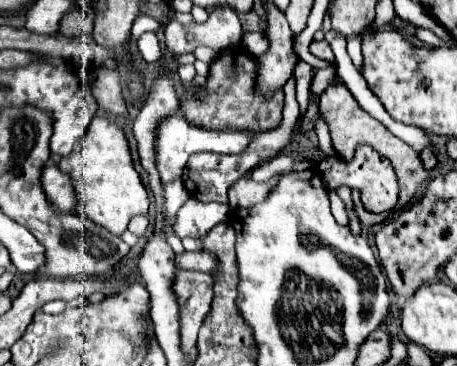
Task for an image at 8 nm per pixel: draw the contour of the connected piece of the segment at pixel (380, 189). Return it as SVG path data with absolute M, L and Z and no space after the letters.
M358 146L354 158L350 162L338 160L334 158L326 158L318 164L318 170L322 172L322 180L330 190L336 190L340 186L350 186L350 188L358 188L364 200L366 210L370 212L386 212L392 210L398 202L398 178L396 172L390 164L388 158L384 158L382 154L378 154L374 148L370 146Z

